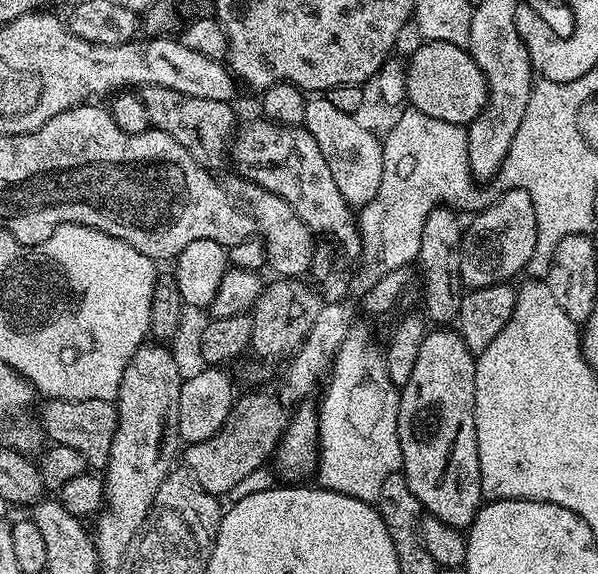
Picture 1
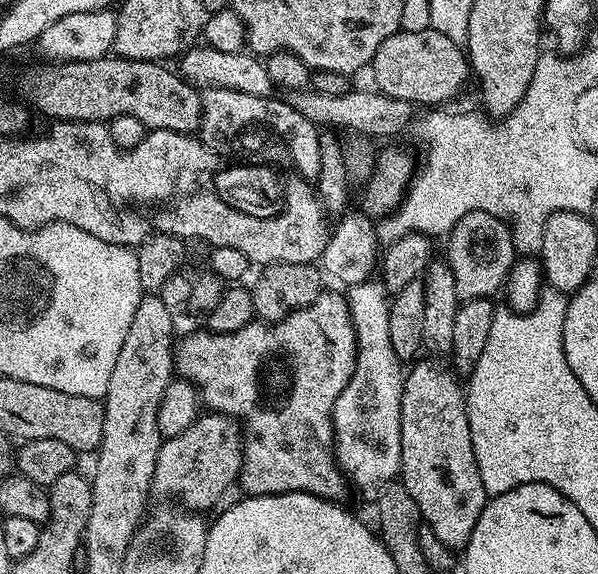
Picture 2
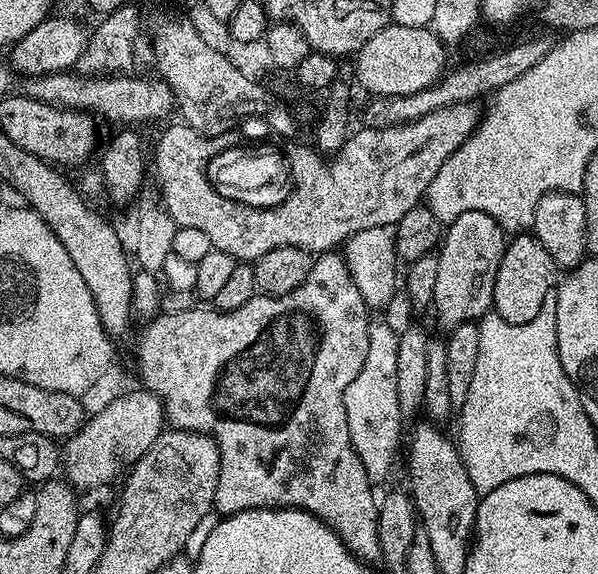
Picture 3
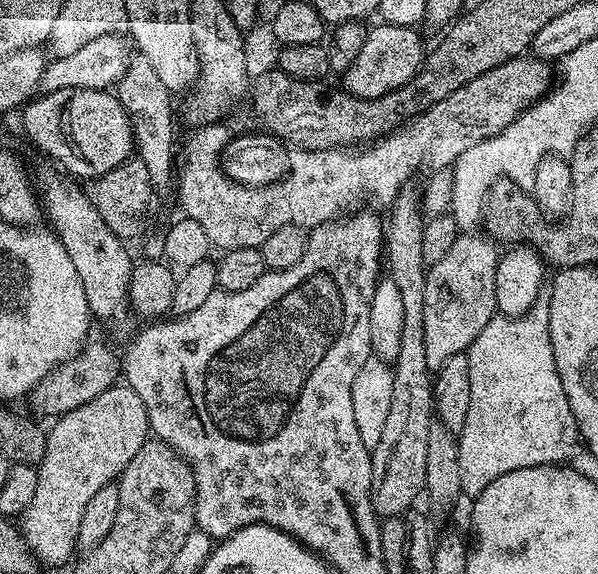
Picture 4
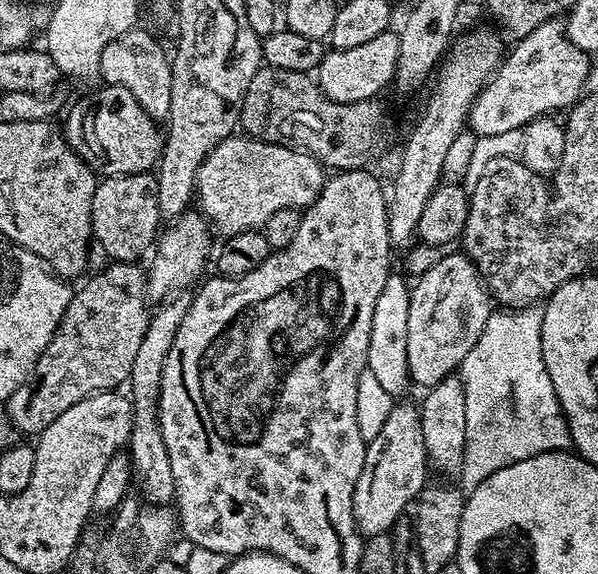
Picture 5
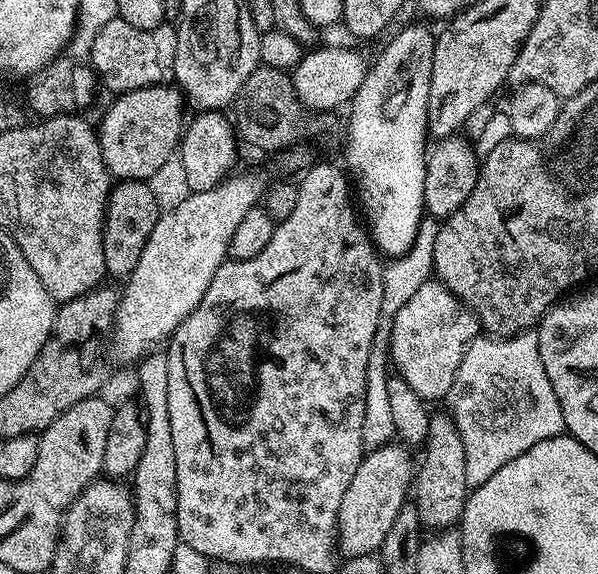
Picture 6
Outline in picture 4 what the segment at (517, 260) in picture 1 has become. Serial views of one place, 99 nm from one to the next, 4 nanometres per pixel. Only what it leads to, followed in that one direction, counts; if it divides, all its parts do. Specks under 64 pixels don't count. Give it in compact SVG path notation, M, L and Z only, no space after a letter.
M465 232L457 235L454 246L446 250L446 258L431 265L426 272L424 287L424 313L422 314L422 334L426 336L426 362L428 367L435 370L451 358L453 354L467 352L468 348L482 334L486 322L497 315L495 302L495 270L498 259L497 245L487 235Z

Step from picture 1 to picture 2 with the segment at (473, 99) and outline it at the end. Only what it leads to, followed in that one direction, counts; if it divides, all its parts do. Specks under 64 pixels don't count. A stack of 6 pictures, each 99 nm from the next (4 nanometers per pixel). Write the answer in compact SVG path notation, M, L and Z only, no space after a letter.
M431 27L421 32L401 30L386 38L386 42L382 42L374 54L371 72L376 79L375 91L383 92L390 98L408 100L413 106L444 104L463 90L468 76L470 80L470 65L465 49Z

